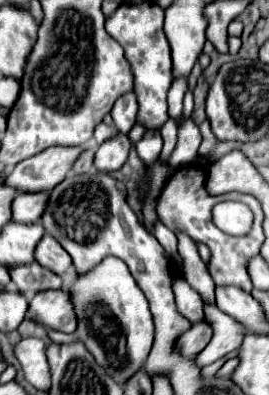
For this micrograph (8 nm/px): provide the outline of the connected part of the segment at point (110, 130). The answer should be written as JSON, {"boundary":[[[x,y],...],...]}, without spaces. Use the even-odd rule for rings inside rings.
{"boundary":[[[99,123],[97,127],[95,127],[95,139],[97,139],[97,143],[101,145],[101,143],[105,143],[105,141],[109,141],[109,137],[115,137],[119,131],[117,131],[117,127],[115,125],[105,125],[105,123]]]}

